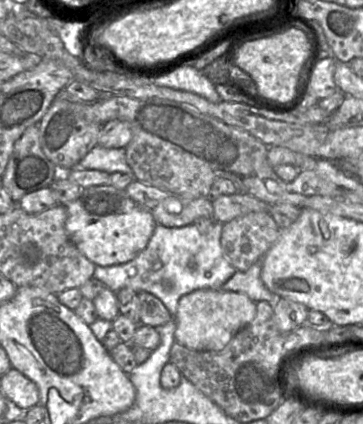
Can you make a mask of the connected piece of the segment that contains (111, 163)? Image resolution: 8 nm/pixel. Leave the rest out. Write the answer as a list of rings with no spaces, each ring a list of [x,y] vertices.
[[[96,145],[78,164],[82,169],[94,169],[125,173],[134,178],[134,173],[126,161],[125,148],[105,148]]]

